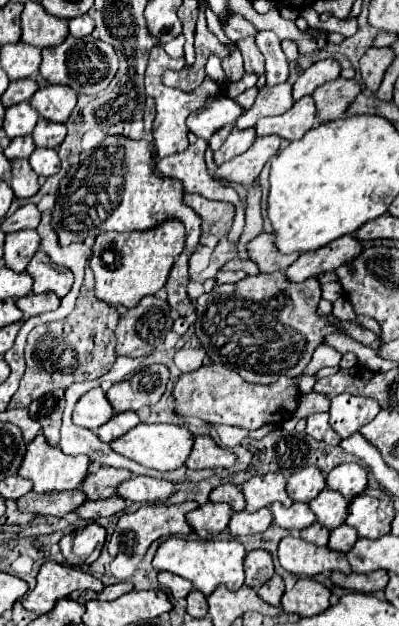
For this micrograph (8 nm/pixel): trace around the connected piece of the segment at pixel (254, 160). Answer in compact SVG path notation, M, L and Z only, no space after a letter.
M278 135L256 137L254 145L246 153L220 165L218 175L228 181L236 181L236 183L242 183L244 187L250 187L258 179L262 167L268 163L268 159L278 153L280 143L282 143L282 137L278 137Z

